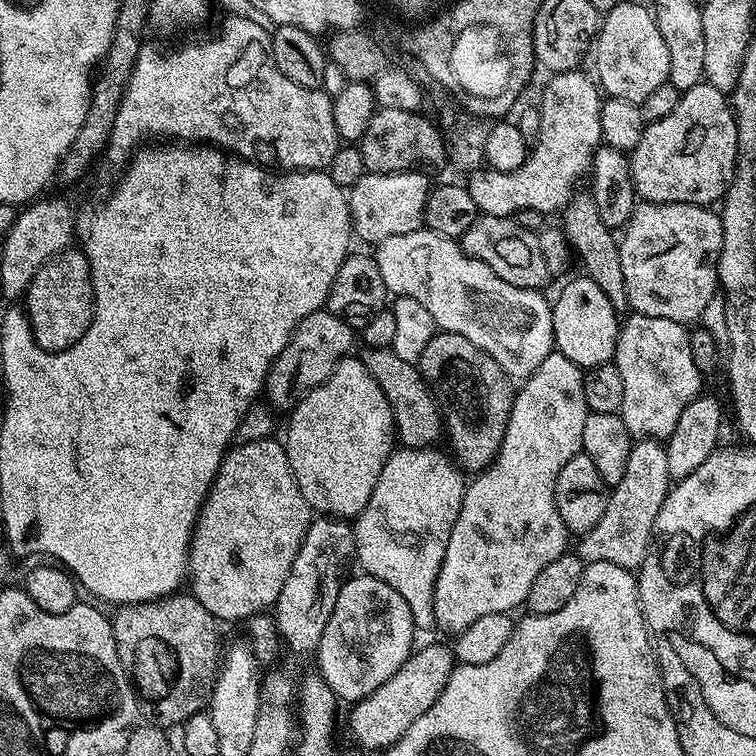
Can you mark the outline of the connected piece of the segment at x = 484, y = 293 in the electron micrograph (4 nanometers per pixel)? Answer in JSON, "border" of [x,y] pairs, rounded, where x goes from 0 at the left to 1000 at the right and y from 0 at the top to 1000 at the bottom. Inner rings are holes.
{"border":[[[560,299],[542,310],[521,310],[521,315],[511,315],[496,324],[495,343],[500,358],[505,361],[505,373],[520,393],[553,394],[553,399],[569,410],[569,421],[574,421],[581,438],[622,447],[622,452],[643,463],[643,468],[648,468],[648,474],[653,474],[653,479],[659,479],[659,484],[664,484],[675,500],[688,505],[697,503],[733,463],[733,426],[726,393],[724,397],[718,385],[706,381],[675,378],[675,373],[664,373],[664,368],[648,357],[648,352],[632,347],[626,339],[618,339],[607,321],[594,312],[570,307]]]}

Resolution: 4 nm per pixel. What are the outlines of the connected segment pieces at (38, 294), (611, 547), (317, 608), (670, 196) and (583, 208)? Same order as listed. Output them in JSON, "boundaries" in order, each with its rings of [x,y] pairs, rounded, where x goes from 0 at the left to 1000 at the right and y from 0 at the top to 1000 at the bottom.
{"boundaries":[[[[89,328],[71,335],[46,360],[32,390],[32,407],[46,452],[62,466],[85,466],[102,455],[123,423],[122,358],[111,333]]],[[[843,581],[828,611],[828,627],[804,657],[802,680],[796,680],[788,694],[766,710],[765,734],[769,741],[780,746],[812,743],[812,749],[845,753],[857,731],[865,690],[870,685],[870,675],[876,675],[876,664],[884,656],[885,644],[878,587],[872,582]]],[[[425,681],[407,694],[389,749],[384,749],[378,775],[373,775],[373,786],[368,786],[362,800],[369,845],[389,866],[411,869],[422,857],[437,812],[442,812],[442,796],[447,796],[447,786],[462,761],[460,750],[467,750],[470,733],[471,705],[459,687]]],[[[929,108],[902,123],[897,142],[870,161],[856,165],[849,188],[836,202],[836,239],[843,261],[858,270],[930,270],[942,272],[963,253],[968,233],[974,229],[976,172],[974,151],[968,147],[964,128],[944,114]]],[[[767,254],[757,261],[750,274],[743,278],[743,306],[758,335],[765,336],[772,354],[774,364],[800,385],[810,405],[817,413],[831,407],[831,390],[827,384],[827,369],[823,361],[820,327],[813,308],[800,299],[800,294],[791,284],[790,270],[782,255]]]]}

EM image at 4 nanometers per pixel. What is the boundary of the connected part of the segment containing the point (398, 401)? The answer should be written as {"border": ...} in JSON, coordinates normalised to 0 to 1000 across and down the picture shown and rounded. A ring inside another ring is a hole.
{"border":[[[483,459],[480,464],[479,475],[484,489],[495,495],[495,505],[505,511],[505,521],[511,521],[511,532],[516,532],[525,583],[537,593],[573,591],[578,586],[575,582],[585,577],[582,538],[571,525],[571,517],[566,515],[554,485],[537,479],[537,474],[526,474],[519,460]]]}

